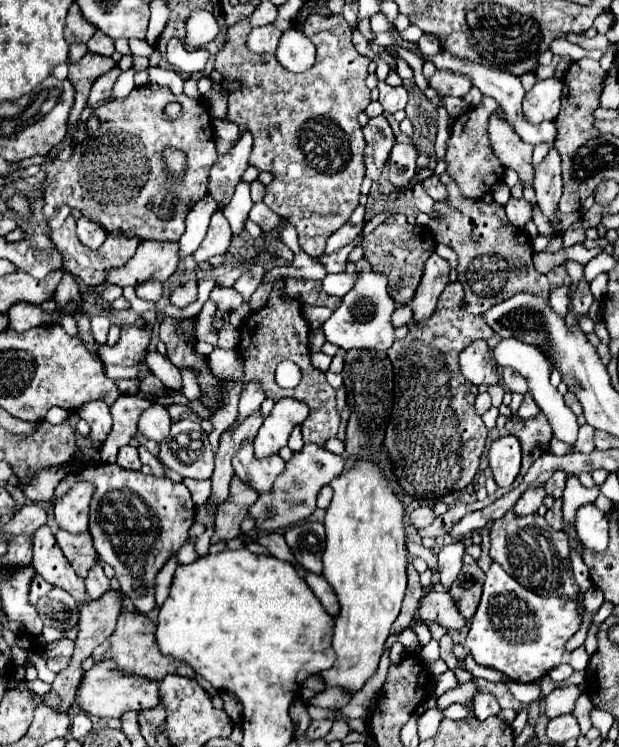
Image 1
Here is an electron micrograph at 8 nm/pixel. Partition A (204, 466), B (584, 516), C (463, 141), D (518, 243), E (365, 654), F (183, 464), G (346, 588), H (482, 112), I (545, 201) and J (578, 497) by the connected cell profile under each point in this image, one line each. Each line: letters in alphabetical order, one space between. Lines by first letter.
A F
B
C H
D
E G
I
J

